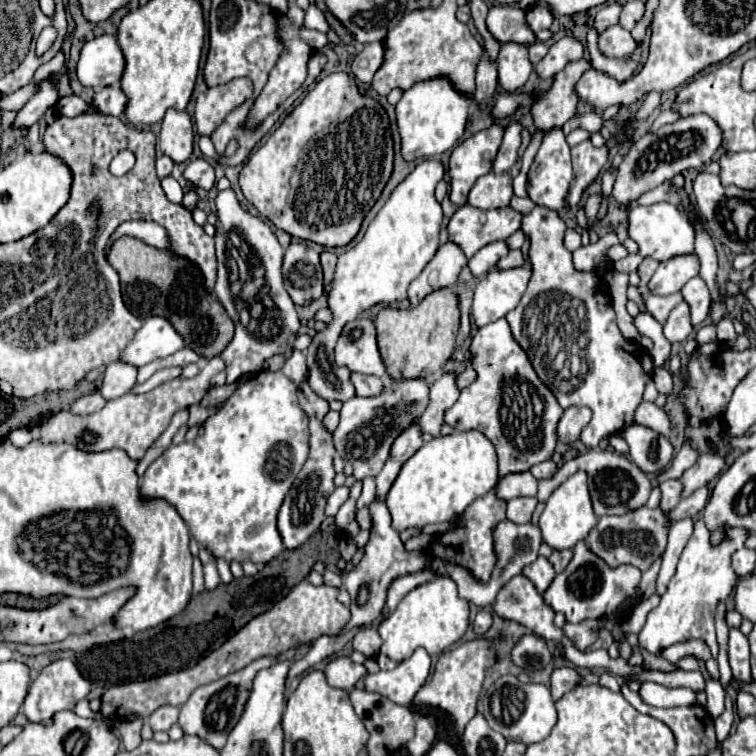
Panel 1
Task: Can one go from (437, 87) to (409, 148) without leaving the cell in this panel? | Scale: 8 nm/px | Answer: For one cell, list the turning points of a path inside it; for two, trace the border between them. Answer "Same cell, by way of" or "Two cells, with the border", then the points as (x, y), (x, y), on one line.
Same cell, by way of (432, 118)

